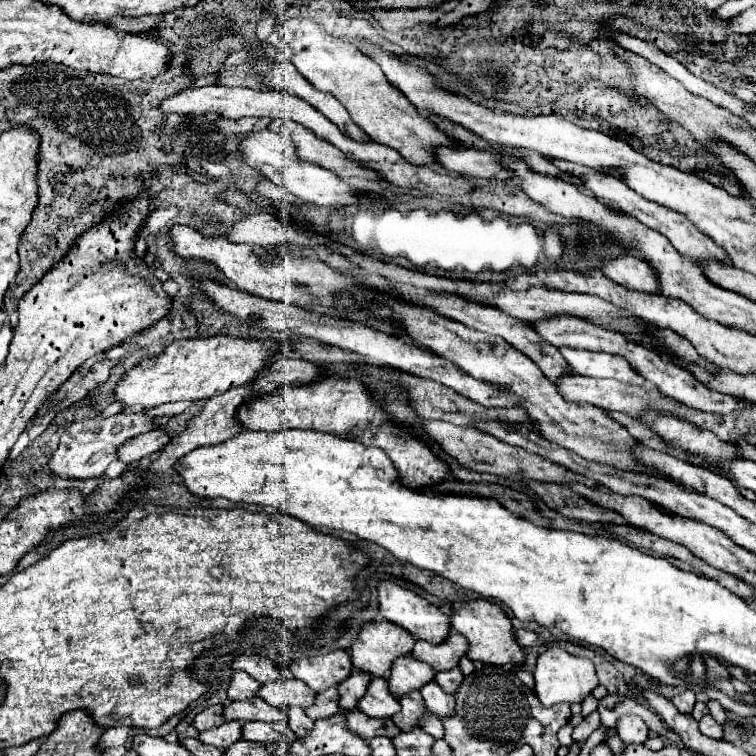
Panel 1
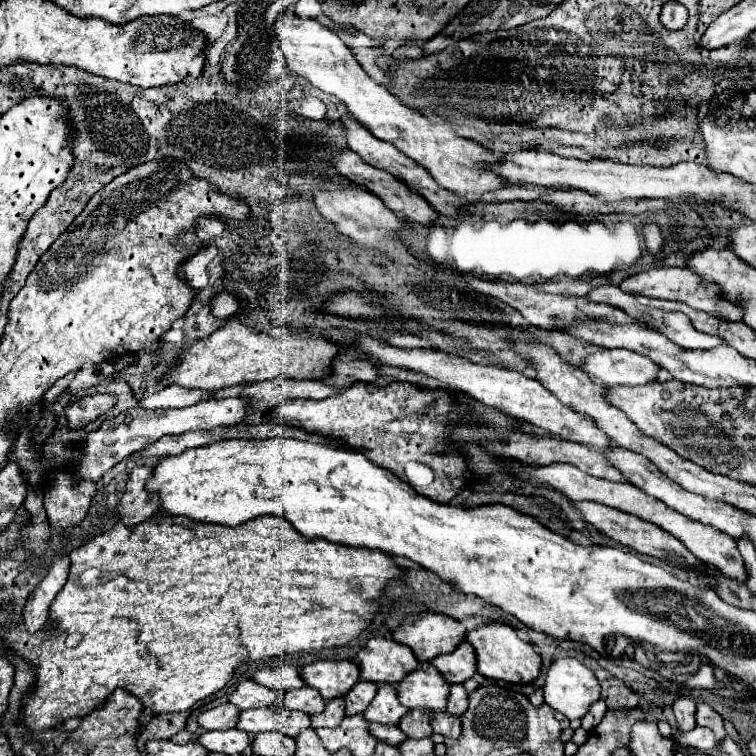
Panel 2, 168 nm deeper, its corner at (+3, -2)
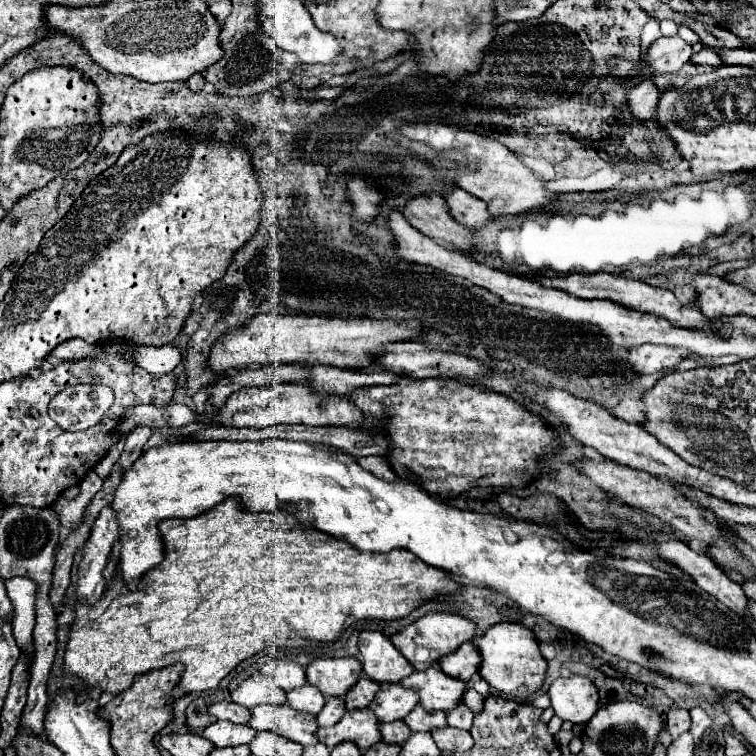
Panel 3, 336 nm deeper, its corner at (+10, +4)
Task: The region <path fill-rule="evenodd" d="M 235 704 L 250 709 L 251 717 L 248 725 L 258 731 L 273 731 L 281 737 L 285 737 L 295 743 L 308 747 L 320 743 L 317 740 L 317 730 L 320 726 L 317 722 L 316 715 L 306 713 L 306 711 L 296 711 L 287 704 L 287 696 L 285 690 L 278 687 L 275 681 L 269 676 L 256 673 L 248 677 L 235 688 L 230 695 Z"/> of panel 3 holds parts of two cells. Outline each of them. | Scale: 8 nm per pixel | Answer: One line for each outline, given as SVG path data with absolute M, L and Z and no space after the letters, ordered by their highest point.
M256 673L248 677L235 688L230 695L235 704L252 709L256 705L287 704L285 690L278 687L275 681L269 676Z
M262 704L250 709L251 717L248 725L258 731L273 731L295 743L308 747L320 743L317 730L320 726L316 715L306 711L296 711L289 706Z

